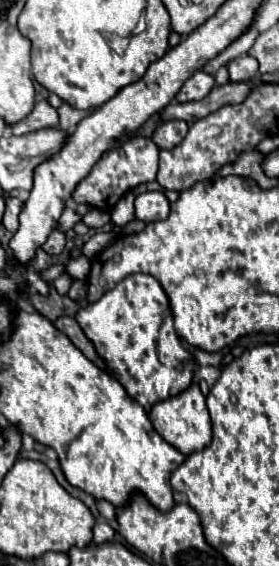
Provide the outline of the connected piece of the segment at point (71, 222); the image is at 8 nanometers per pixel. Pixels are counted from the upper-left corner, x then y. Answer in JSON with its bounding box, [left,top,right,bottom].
[58,199,82,231]

